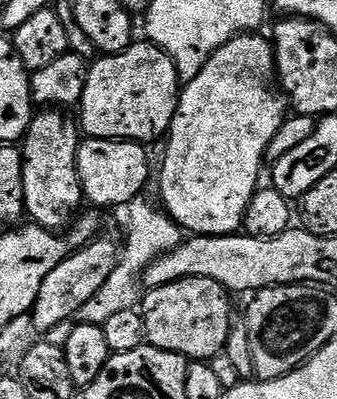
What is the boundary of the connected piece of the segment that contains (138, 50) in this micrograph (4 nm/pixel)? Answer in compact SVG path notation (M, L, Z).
M135 41L128 49L93 62L80 104L81 130L92 139L124 139L143 145L149 144L149 139L161 140L169 132L180 98L180 80L172 57L155 43Z

